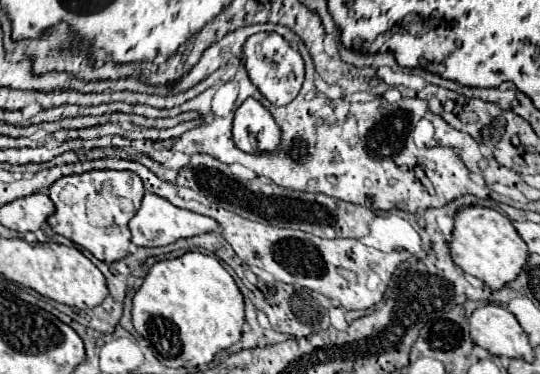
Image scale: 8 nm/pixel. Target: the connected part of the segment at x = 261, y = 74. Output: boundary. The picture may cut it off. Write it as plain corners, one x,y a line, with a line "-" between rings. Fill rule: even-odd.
255,33
243,45
245,55
245,69
251,83
263,93
263,97
271,105
287,105
293,101
303,85
303,57
295,47
291,47
281,35
277,33

